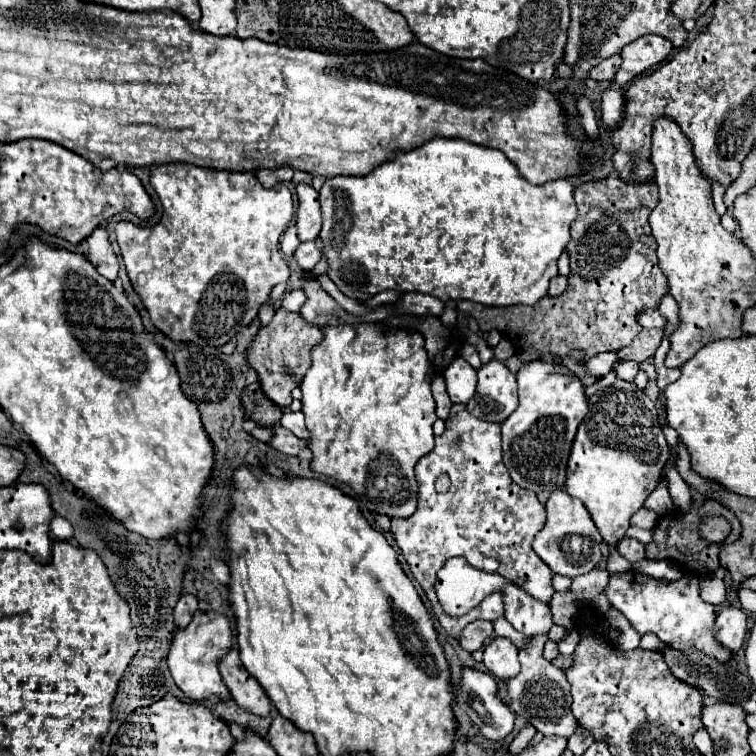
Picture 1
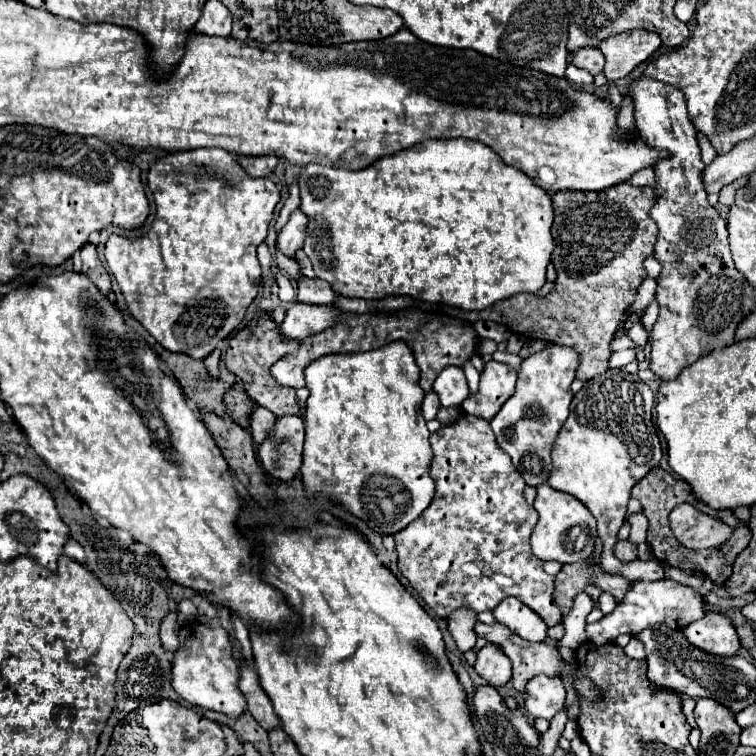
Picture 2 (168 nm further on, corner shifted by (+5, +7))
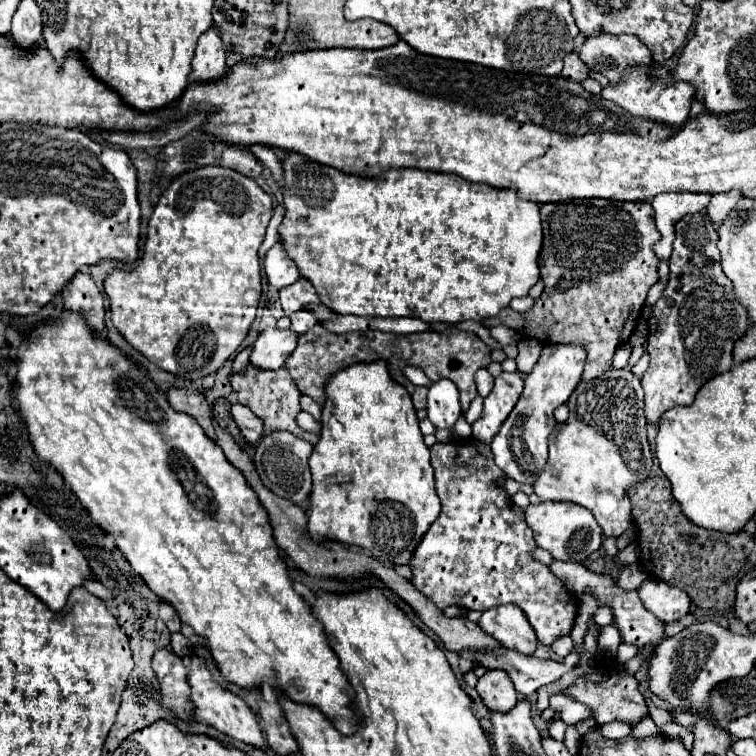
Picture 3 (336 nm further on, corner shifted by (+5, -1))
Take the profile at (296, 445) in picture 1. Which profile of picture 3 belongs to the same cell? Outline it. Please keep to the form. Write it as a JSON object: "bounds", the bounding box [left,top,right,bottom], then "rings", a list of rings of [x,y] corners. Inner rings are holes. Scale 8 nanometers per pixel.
{"bounds":[228,398,262,444],"rings":[[[228,398],[230,402],[230,414],[234,418],[234,422],[238,424],[242,436],[250,442],[250,444],[256,444],[260,438],[262,438],[262,420],[258,416],[254,416],[252,410],[248,410],[246,406],[242,406],[236,398]]]}

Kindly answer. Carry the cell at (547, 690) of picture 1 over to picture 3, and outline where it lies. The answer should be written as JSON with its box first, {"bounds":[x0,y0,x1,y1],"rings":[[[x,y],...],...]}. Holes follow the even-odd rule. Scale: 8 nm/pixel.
{"bounds":[550,694,592,726],"rings":[[[564,694],[552,696],[550,698],[550,708],[554,712],[558,712],[560,718],[562,718],[562,722],[568,724],[568,726],[576,726],[578,722],[592,718],[592,710],[590,708],[586,708],[582,702],[572,700],[572,698],[564,696]]]}

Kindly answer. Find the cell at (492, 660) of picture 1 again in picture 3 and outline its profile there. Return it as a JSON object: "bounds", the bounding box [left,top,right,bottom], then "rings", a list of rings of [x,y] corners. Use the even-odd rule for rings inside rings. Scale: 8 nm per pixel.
{"bounds":[476,670,516,712],"rings":[[[488,670],[482,678],[478,678],[476,692],[480,694],[484,706],[492,712],[512,710],[516,704],[516,690],[502,670]]]}

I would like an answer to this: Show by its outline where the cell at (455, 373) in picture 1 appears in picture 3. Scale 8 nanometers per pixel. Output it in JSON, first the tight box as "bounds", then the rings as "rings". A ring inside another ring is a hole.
{"bounds":[428,380,460,442],"rings":[[[438,380],[428,390],[428,420],[434,424],[438,442],[452,442],[452,430],[460,418],[458,388],[450,380]]]}

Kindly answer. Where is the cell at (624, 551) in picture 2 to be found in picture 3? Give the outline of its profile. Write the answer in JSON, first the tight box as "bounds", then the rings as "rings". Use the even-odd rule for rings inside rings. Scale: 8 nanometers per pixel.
{"bounds":[618,564,646,590],"rings":[[[630,564],[630,566],[624,566],[620,576],[618,576],[618,586],[622,590],[638,590],[638,586],[642,584],[642,580],[646,578],[646,574],[640,570],[638,564]]]}

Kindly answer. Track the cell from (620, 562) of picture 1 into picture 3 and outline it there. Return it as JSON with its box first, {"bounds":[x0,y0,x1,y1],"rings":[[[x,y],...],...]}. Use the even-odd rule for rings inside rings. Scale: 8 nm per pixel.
{"bounds":[534,368,652,537],"rings":[[[610,368],[606,374],[590,380],[590,382],[580,382],[576,386],[576,390],[572,392],[572,396],[568,398],[568,410],[570,410],[570,416],[568,420],[558,428],[558,434],[554,432],[550,438],[548,438],[548,450],[550,450],[550,458],[542,470],[542,474],[538,476],[538,480],[534,482],[534,494],[540,498],[540,500],[562,500],[562,502],[574,502],[574,504],[580,504],[584,508],[588,508],[594,518],[598,520],[600,528],[603,531],[605,537],[619,537],[618,534],[624,534],[626,530],[630,530],[630,500],[628,500],[628,488],[634,486],[636,482],[640,480],[646,480],[648,474],[650,474],[650,468],[652,468],[652,452],[650,452],[650,444],[648,444],[648,438],[646,438],[646,420],[644,420],[644,390],[640,386],[640,378],[636,378],[630,370],[616,370],[616,368]]]}

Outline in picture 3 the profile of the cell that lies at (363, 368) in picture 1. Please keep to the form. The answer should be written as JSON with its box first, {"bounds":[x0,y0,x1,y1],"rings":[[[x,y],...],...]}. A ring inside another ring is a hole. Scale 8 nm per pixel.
{"bounds":[308,362,440,568],"rings":[[[372,362],[372,364],[356,364],[350,366],[346,370],[340,370],[338,374],[334,374],[328,384],[326,384],[326,402],[322,406],[322,434],[320,434],[320,442],[314,446],[314,452],[310,456],[310,470],[312,470],[312,494],[310,494],[310,522],[308,522],[308,532],[310,536],[314,536],[320,544],[322,542],[344,542],[348,546],[358,546],[370,552],[370,556],[374,556],[380,562],[390,562],[394,568],[396,566],[404,566],[410,564],[414,550],[418,546],[418,542],[424,538],[426,530],[430,528],[430,524],[438,518],[440,514],[440,500],[434,488],[434,470],[430,466],[430,450],[424,444],[422,432],[418,428],[418,418],[416,418],[416,410],[412,406],[412,400],[408,396],[408,392],[404,390],[404,386],[396,384],[390,380],[390,374],[386,370],[386,362]]]}

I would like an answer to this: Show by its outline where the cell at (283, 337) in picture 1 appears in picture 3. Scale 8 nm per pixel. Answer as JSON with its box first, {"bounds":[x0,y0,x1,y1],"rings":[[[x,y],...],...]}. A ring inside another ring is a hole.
{"bounds":[230,366,320,444],"rings":[[[248,366],[246,372],[230,376],[230,384],[232,384],[234,392],[238,394],[238,402],[248,406],[264,422],[264,436],[268,436],[270,432],[276,432],[276,430],[288,430],[288,432],[296,434],[298,438],[304,438],[312,444],[318,442],[318,438],[320,438],[318,432],[302,430],[296,422],[296,414],[300,412],[300,392],[294,386],[294,380],[290,378],[286,368],[270,372],[270,370],[258,370],[258,368]]]}

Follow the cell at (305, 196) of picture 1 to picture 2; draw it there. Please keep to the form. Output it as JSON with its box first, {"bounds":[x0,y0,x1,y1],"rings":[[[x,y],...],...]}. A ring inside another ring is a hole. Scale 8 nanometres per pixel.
{"bounds":[276,210,308,258],"rings":[[[294,210],[290,214],[290,220],[286,222],[286,226],[280,230],[276,246],[290,258],[294,258],[294,254],[302,248],[304,240],[306,240],[306,226],[308,226],[308,218],[306,214],[302,214],[302,210]]]}

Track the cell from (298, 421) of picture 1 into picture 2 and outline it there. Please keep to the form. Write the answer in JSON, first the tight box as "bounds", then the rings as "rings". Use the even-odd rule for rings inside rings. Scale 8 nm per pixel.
{"bounds":[258,416,304,480],"rings":[[[300,416],[278,418],[274,430],[258,448],[266,472],[280,480],[292,480],[302,464],[302,442],[304,420]]]}

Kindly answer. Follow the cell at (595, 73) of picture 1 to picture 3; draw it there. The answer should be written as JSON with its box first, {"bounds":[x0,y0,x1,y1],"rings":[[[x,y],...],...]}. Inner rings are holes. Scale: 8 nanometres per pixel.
{"bounds":[562,52,588,82],"rings":[[[572,52],[570,56],[564,58],[564,68],[562,68],[562,78],[572,80],[572,82],[582,82],[588,78],[588,68],[586,64],[578,58],[576,52]]]}

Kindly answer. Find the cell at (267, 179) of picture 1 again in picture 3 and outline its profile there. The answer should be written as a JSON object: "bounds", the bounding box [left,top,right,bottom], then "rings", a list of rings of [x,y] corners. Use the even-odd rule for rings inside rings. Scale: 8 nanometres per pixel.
{"bounds":[220,146,262,178],"rings":[[[224,146],[220,166],[232,168],[248,178],[258,178],[262,172],[258,158],[248,148],[240,148],[240,146]]]}

